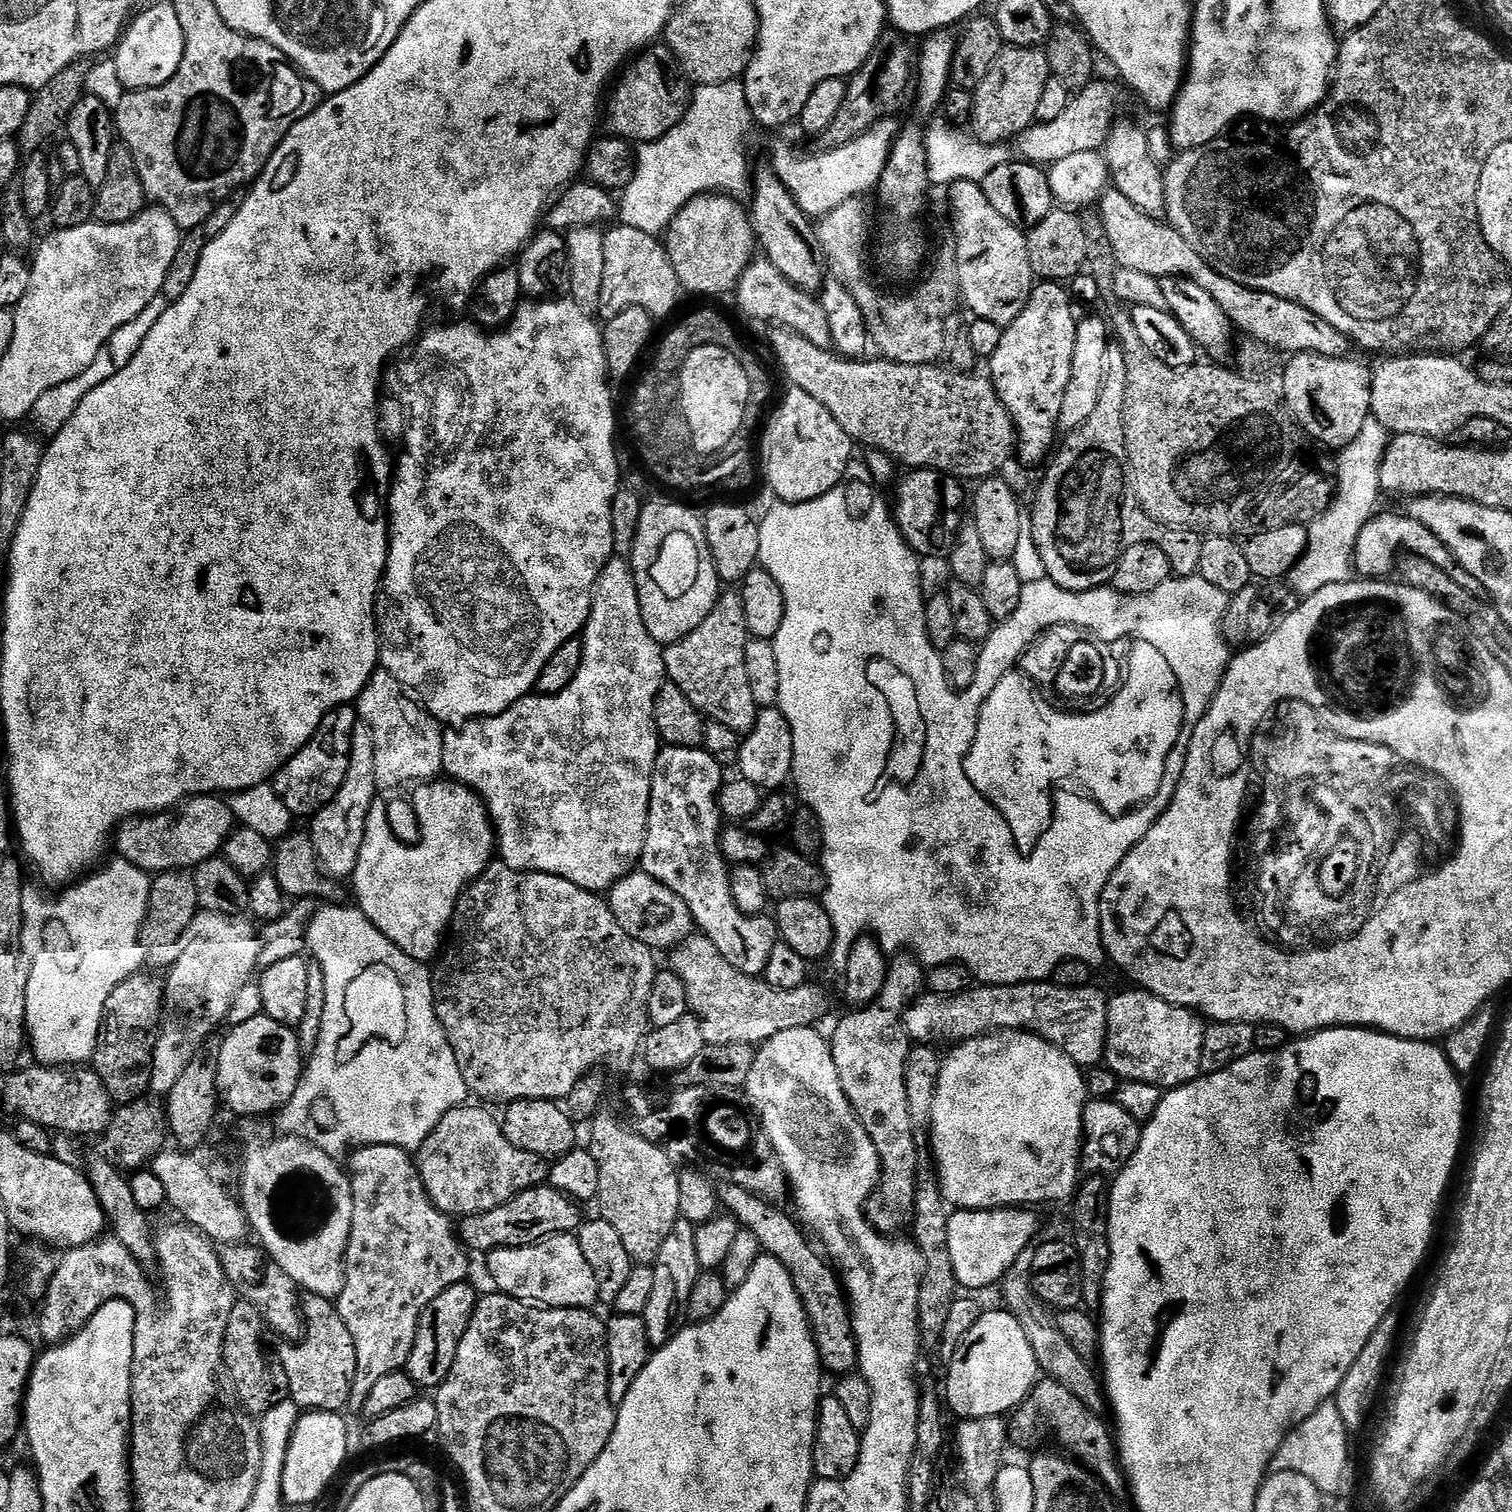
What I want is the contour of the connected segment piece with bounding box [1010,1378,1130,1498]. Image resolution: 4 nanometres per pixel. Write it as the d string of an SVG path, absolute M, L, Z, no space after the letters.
M1044 1378L1032 1389L1032 1393L1021 1402L1019 1408L1015 1409L1010 1420L1010 1432L1024 1444L1040 1444L1053 1436L1059 1447L1065 1453L1071 1454L1079 1460L1089 1472L1100 1477L1104 1481L1105 1488L1112 1493L1113 1497L1129 1491L1130 1485L1118 1451L1114 1432L1100 1421L1097 1413L1089 1412L1086 1405L1078 1402L1066 1386L1051 1378Z

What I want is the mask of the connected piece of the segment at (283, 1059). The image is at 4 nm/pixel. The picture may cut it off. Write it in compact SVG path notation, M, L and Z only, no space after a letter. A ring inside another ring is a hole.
M263 1014L250 1018L250 1022L235 1025L231 1031L232 1033L220 1044L220 1057L217 1058L214 1069L216 1087L223 1103L240 1118L264 1116L272 1111L275 1113L283 1108L286 1102L290 1102L302 1075L302 1055L297 1033Z

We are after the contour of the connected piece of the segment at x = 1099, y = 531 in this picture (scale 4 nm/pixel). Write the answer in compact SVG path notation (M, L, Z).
M1112 342L1108 345L1108 363L1106 376L1111 382L1105 382L1100 391L1098 406L1094 414L1082 422L1074 431L1063 438L1064 445L1056 457L1051 457L1052 465L1036 492L1036 505L1032 508L1032 544L1040 555L1043 575L1067 592L1088 592L1092 588L1107 585L1112 579L1112 569L1117 559L1130 546L1155 545L1170 560L1173 573L1183 578L1196 572L1201 537L1195 532L1179 532L1167 529L1152 520L1140 508L1140 504L1128 497L1129 478L1128 459L1124 446L1124 379L1126 370L1121 363L1120 345Z

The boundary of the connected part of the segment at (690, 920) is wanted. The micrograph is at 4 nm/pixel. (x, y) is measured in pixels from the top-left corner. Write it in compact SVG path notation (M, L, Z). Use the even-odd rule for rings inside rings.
M633 870L620 879L606 893L606 903L618 926L630 934L647 948L671 950L688 939L694 932L694 917L692 909L688 908L674 890L670 890L662 882L650 878L642 870Z

